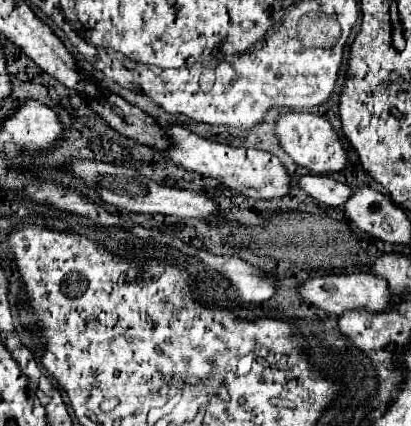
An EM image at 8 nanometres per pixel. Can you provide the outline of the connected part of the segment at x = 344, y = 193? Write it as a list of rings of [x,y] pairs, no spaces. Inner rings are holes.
[[[305,175],[299,179],[299,187],[329,207],[343,207],[351,197],[351,187],[323,175]]]

